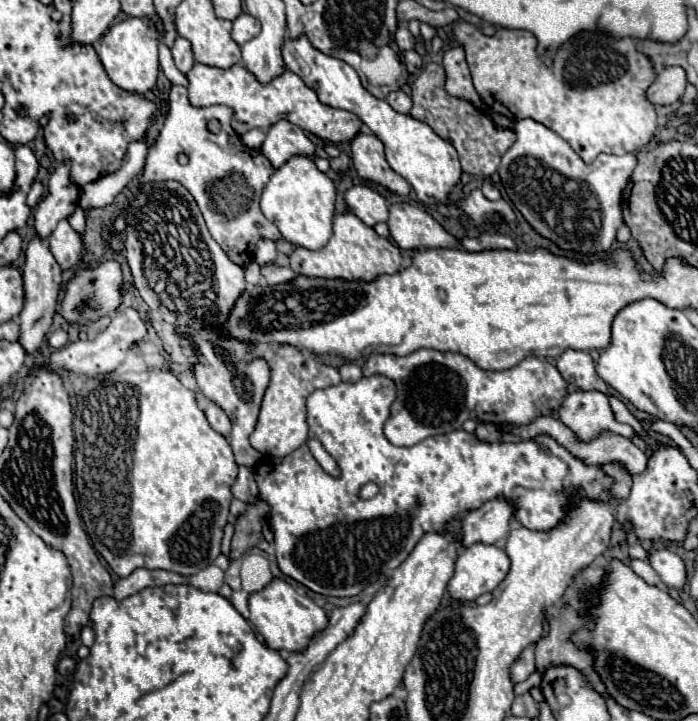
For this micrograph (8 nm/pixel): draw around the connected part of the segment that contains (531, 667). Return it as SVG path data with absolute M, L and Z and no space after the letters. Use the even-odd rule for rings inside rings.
M530 644L530 646L520 654L520 660L516 660L516 664L512 666L512 680L514 680L514 682L524 682L524 680L536 670L534 650L536 650L536 644Z

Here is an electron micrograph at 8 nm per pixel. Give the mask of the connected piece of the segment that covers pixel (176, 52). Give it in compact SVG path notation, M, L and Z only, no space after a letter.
M176 38L174 44L172 44L172 56L174 56L174 62L176 62L176 68L186 74L192 64L194 64L194 56L192 56L192 44L186 40L186 38Z

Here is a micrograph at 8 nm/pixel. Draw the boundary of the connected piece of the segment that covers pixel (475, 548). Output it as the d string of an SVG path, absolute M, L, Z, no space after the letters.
M472 544L456 560L454 576L448 582L450 596L456 600L476 600L484 592L492 592L508 574L510 558L498 546Z

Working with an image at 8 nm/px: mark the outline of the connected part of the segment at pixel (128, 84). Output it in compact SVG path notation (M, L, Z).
M124 18L122 22L116 22L110 26L104 36L100 38L96 46L98 58L110 76L110 80L120 86L122 90L144 94L148 92L158 78L158 36L156 28L150 24L150 20L144 18Z

